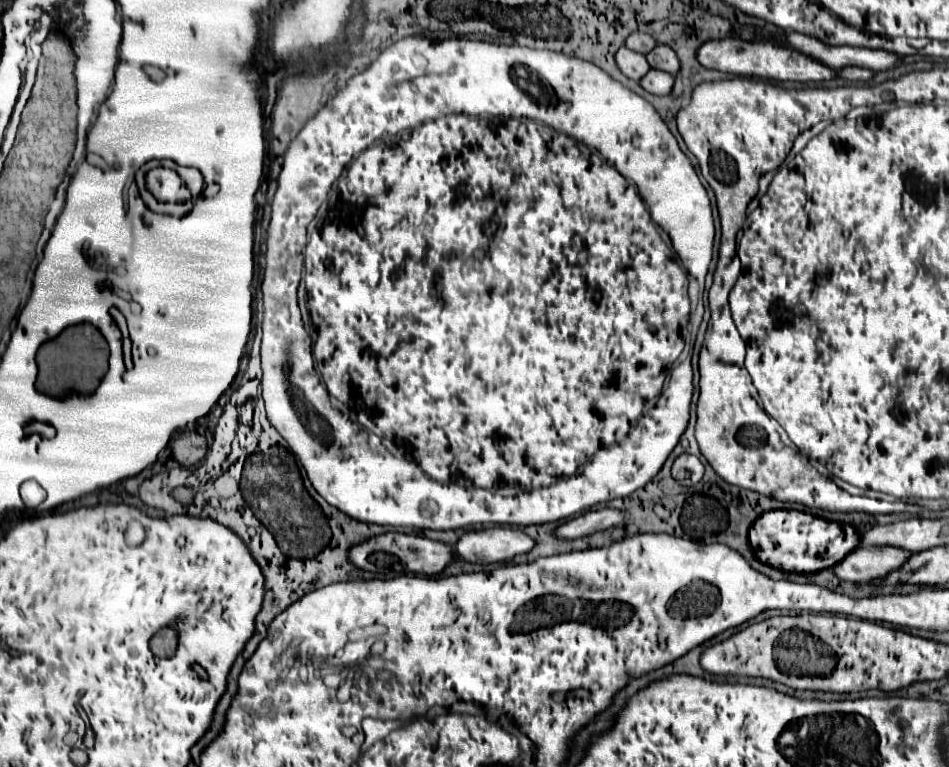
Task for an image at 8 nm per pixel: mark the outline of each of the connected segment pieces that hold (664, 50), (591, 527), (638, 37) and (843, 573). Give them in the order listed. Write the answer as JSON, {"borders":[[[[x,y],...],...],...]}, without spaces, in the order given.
{"borders":[[[[659,44],[655,46],[647,56],[647,62],[651,68],[657,68],[657,70],[665,70],[669,74],[677,74],[679,72],[679,60],[675,56],[675,52],[665,46],[665,44]]],[[[603,508],[603,510],[591,510],[587,514],[581,514],[553,530],[553,534],[561,540],[573,540],[573,538],[583,538],[589,534],[595,534],[599,530],[607,530],[611,526],[619,526],[623,522],[623,512],[613,510],[613,508]]],[[[633,32],[631,36],[627,36],[625,40],[625,46],[629,50],[635,50],[635,52],[641,52],[641,54],[647,54],[647,50],[651,50],[657,42],[649,36],[649,34],[643,34],[643,32]]],[[[887,546],[869,548],[869,550],[855,548],[841,562],[837,562],[831,570],[839,580],[859,584],[859,582],[869,582],[871,578],[879,578],[879,574],[893,570],[893,566],[899,566],[899,562],[905,562],[909,556],[911,554],[905,550],[895,550]]]]}

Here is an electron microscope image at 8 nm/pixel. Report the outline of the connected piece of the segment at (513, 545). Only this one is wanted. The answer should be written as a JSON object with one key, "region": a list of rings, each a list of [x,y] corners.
{"region":[[[483,528],[465,532],[455,544],[455,552],[475,564],[495,564],[525,554],[535,546],[533,538],[515,528]]]}

